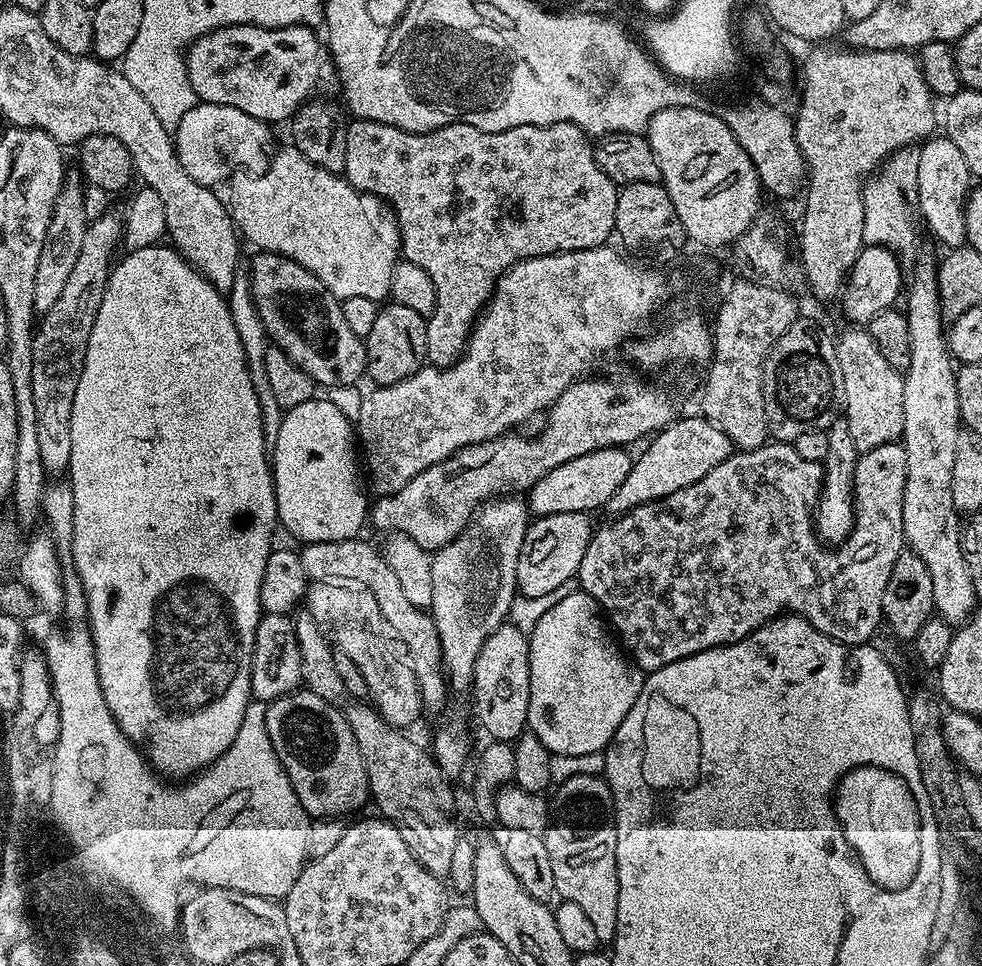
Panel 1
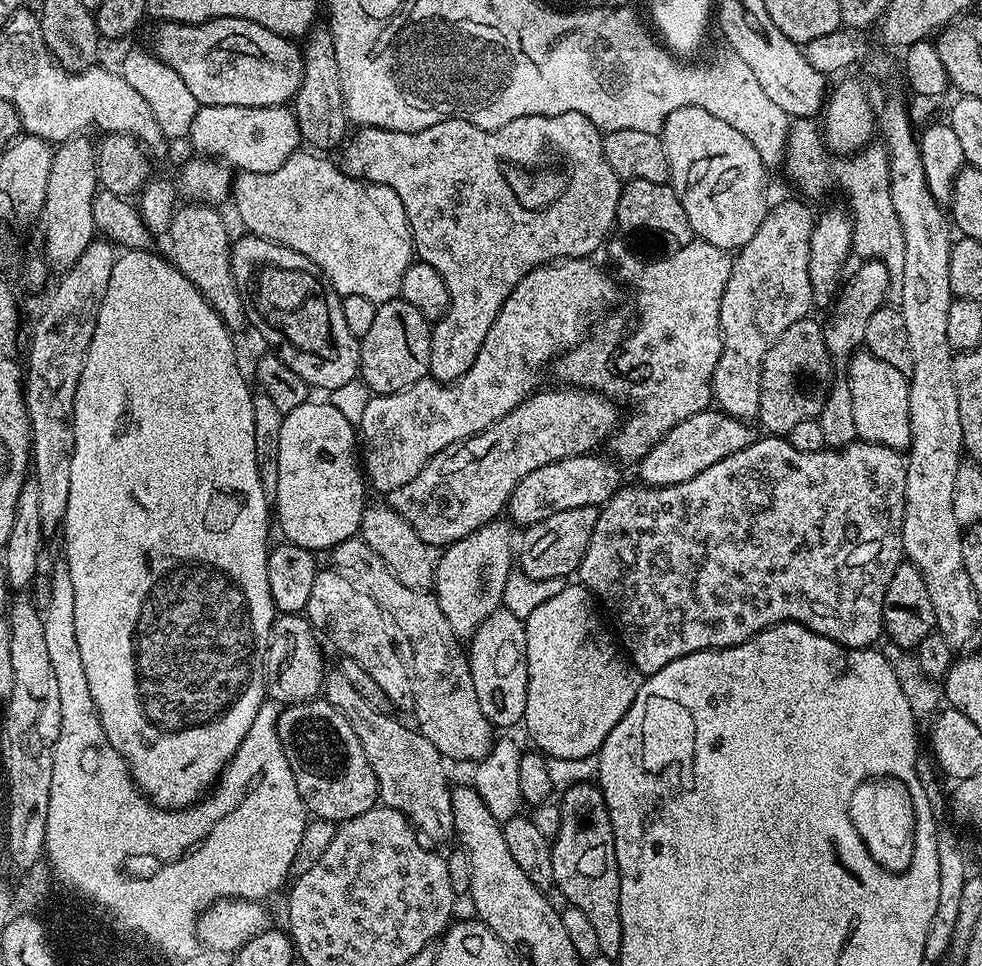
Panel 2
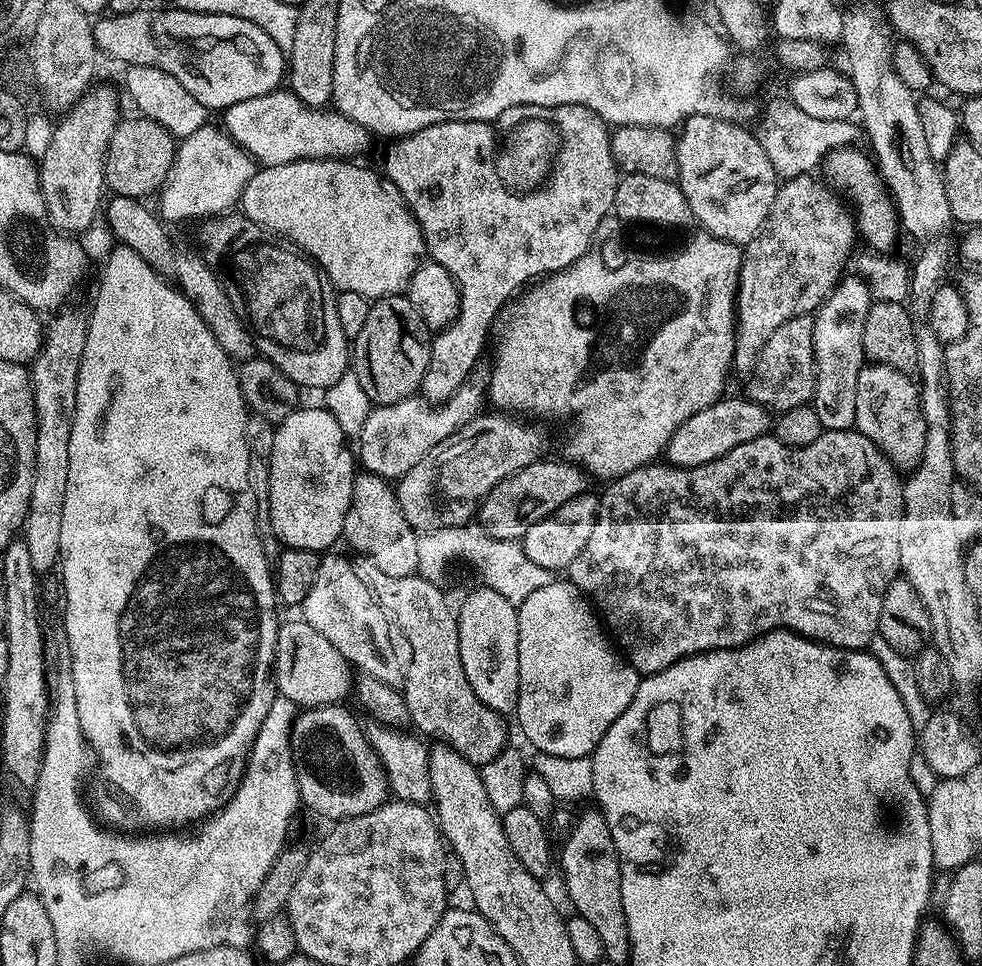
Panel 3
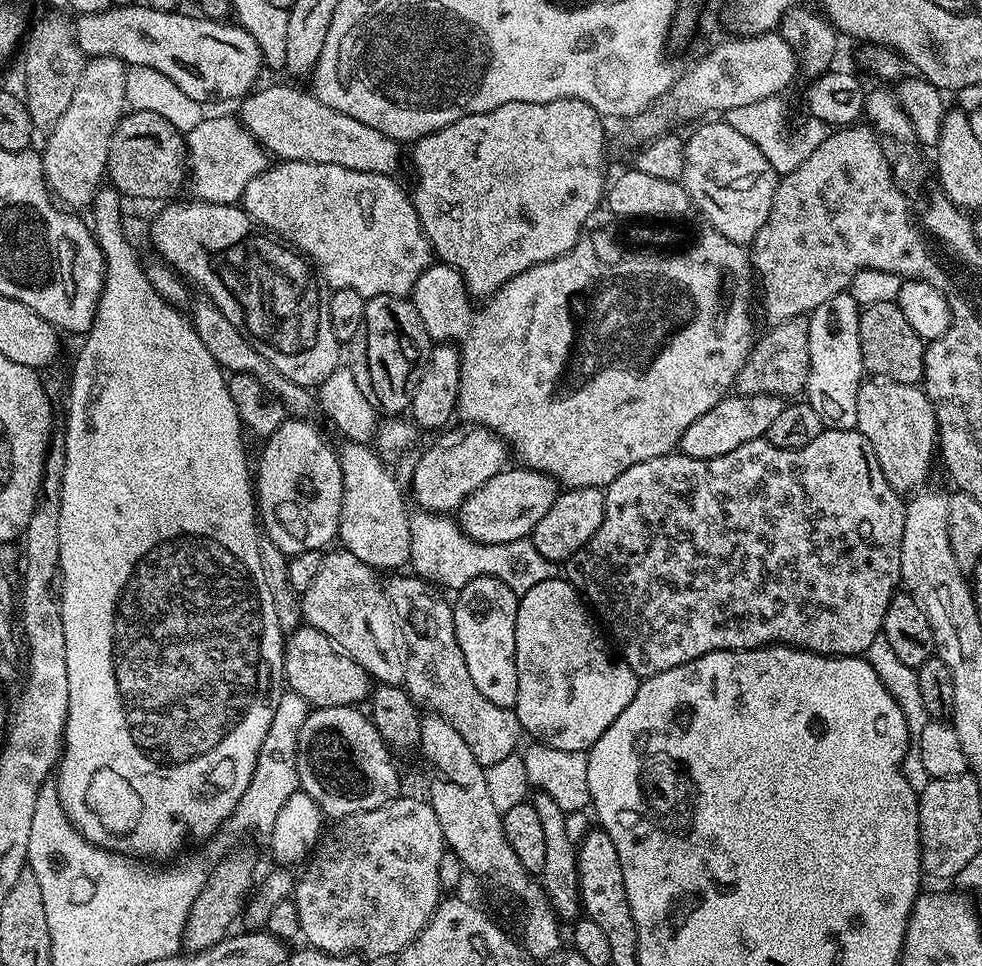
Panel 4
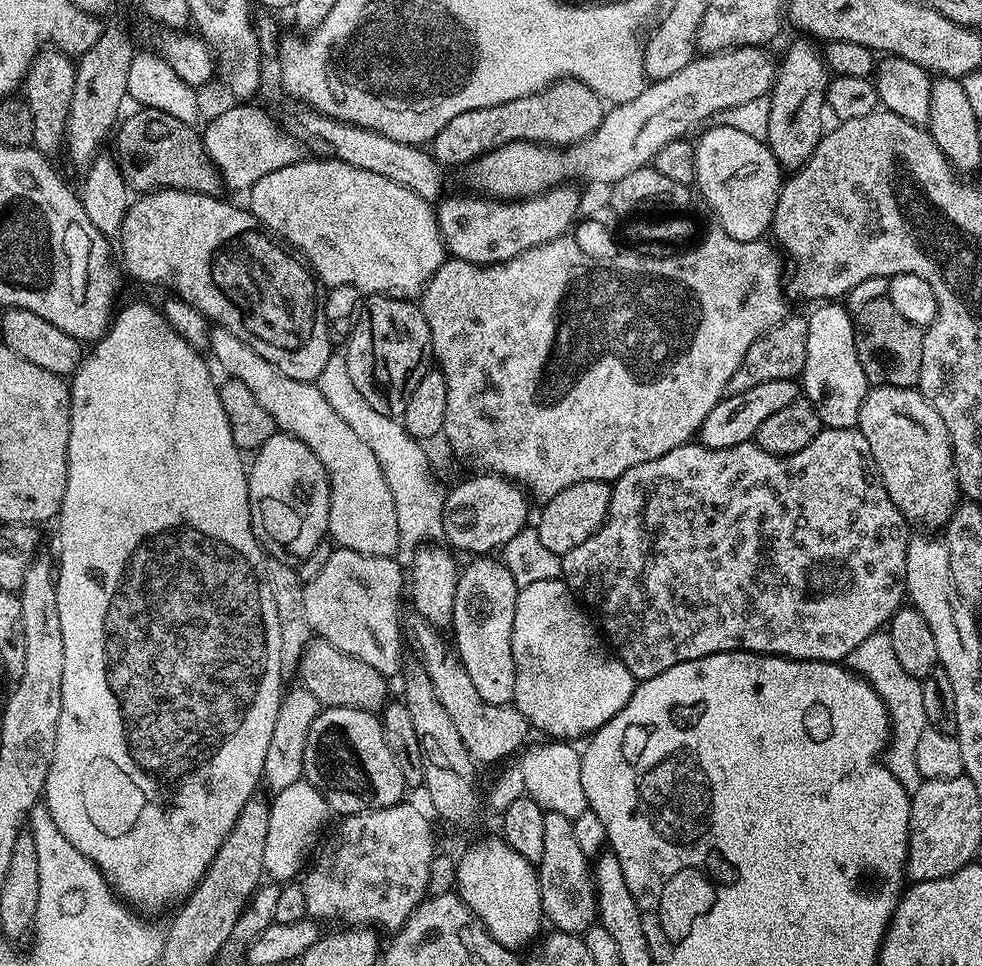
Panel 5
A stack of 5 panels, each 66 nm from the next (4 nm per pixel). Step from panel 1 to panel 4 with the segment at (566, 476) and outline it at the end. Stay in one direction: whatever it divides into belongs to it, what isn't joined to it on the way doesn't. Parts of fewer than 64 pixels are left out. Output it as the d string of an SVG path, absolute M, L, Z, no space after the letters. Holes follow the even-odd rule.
M505 467L504 471L494 474L494 478L490 478L490 482L482 482L482 486L478 486L478 490L474 490L474 494L470 494L461 502L458 509L458 523L461 530L474 542L505 544L531 537L534 526L538 526L538 522L542 522L542 518L546 515L546 510L550 510L550 506L554 506L558 495L558 481L555 478L533 468L512 467Z

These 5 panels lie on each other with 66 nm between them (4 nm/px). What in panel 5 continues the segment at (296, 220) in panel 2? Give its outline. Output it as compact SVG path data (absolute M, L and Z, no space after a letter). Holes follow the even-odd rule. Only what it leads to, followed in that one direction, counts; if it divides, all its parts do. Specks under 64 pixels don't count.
M305 158L299 160L297 164L282 166L282 170L274 170L274 174L266 174L266 178L258 178L258 182L254 182L254 186L247 193L248 201L246 204L252 215L273 237L279 238L285 245L293 244L293 246L288 246L295 249L307 261L321 285L337 288L343 284L349 284L365 294L399 296L401 298L419 297L420 293L424 291L424 287L430 282L432 275L438 270L438 266L442 266L446 259L446 249L444 240L440 236L440 227L436 221L435 207L429 201L423 200L418 194L414 194L414 190L410 190L406 186L398 186L398 182L390 182L390 178L382 178L382 174L374 174L370 170L358 170L354 166L335 158L320 159L324 160Z

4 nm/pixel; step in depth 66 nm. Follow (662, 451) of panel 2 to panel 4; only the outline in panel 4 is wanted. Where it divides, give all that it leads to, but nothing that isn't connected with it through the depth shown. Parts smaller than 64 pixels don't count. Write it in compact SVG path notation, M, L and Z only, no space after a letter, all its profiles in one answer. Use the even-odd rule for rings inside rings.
M729 394L718 402L718 406L706 410L702 418L686 426L686 434L682 434L678 445L679 451L690 458L702 458L703 460L730 454L730 450L742 446L742 442L754 442L767 437L770 425L778 419L778 414L782 414L785 403L783 396Z

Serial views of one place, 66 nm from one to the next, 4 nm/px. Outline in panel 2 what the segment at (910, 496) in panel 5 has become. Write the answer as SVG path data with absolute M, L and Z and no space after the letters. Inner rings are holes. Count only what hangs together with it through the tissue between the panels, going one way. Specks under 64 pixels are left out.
M856 354L847 361L846 383L854 406L854 426L857 437L869 444L884 444L888 448L907 450L912 446L912 427L906 418L908 410L908 380L890 362L882 362L867 354Z

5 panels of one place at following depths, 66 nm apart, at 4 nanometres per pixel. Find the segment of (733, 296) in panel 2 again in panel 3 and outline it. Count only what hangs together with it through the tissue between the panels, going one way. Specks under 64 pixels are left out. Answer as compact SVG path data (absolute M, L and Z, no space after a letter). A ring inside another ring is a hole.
M841 146L833 149L824 158L822 173L840 192L845 192L856 203L856 220L844 200L828 184L815 184L811 175L785 179L777 187L776 197L770 206L770 214L766 214L766 222L758 230L751 242L743 245L740 258L740 280L736 283L736 341L732 368L735 371L751 373L756 355L762 350L766 338L782 326L782 322L790 322L795 316L807 316L815 313L824 300L832 293L832 289L840 283L845 275L844 263L856 244L856 224L865 240L874 250L886 250L896 240L898 233L898 217L884 187L879 172L874 167L874 160L867 151L859 152L856 146Z

